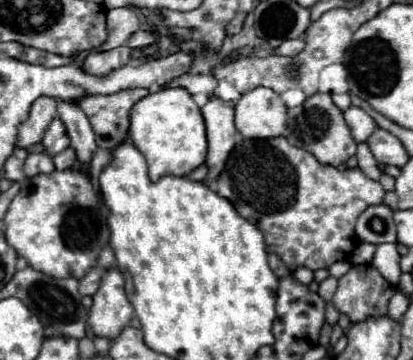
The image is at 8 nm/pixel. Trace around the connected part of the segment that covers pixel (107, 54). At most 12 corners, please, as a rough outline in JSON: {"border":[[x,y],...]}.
{"border":[[119,46],[91,52],[83,68],[105,76],[117,66],[129,64],[131,48]]}

